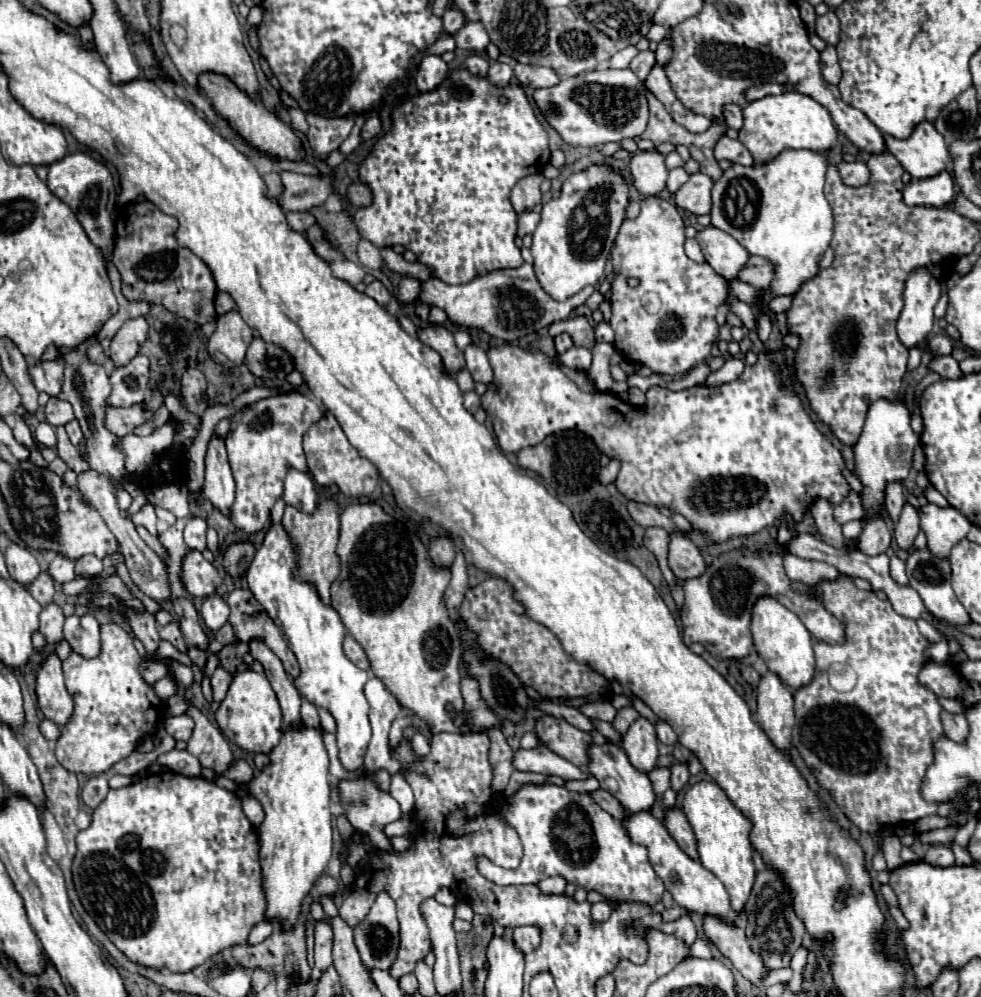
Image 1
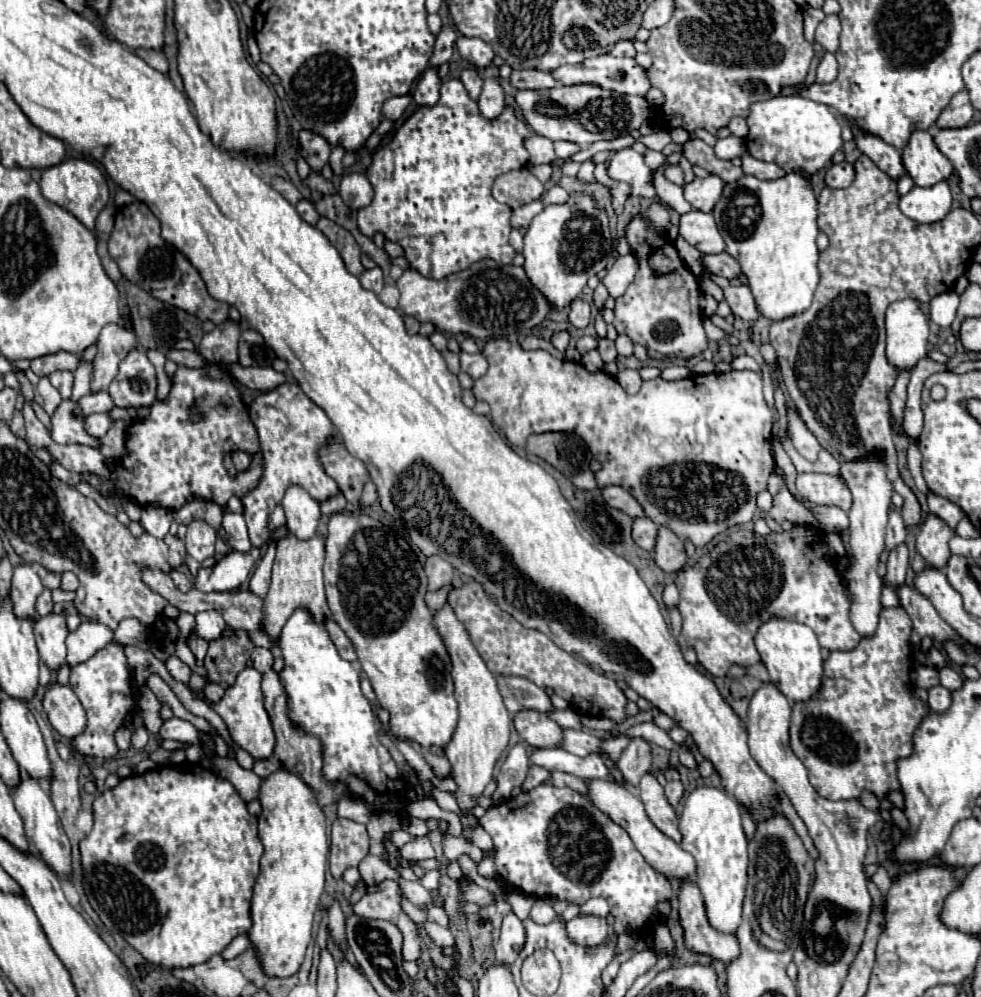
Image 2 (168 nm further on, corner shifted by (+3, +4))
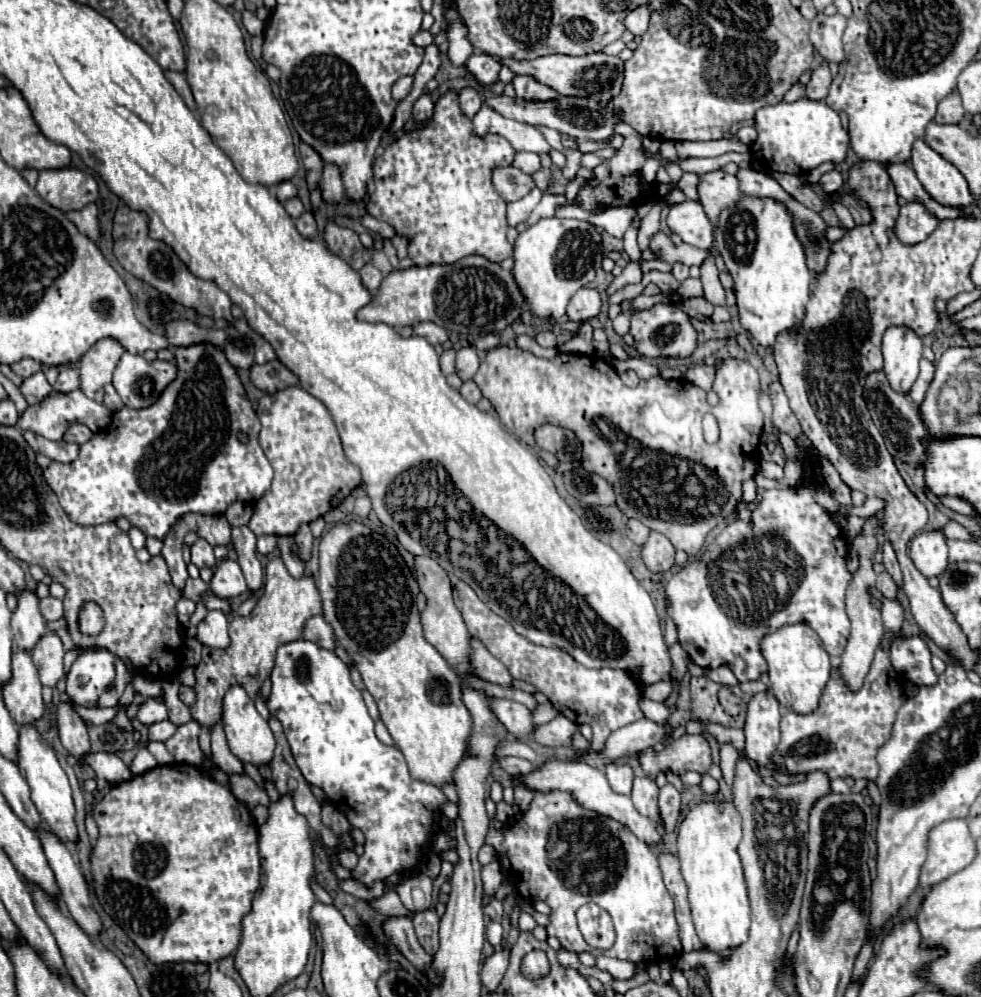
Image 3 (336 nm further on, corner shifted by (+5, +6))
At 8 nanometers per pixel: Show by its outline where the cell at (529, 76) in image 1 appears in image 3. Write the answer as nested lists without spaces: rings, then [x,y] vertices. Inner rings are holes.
[[[514,76],[514,82],[512,82],[516,94],[520,100],[528,100],[528,102],[550,102],[552,98],[558,98],[558,94],[536,82],[532,76]]]

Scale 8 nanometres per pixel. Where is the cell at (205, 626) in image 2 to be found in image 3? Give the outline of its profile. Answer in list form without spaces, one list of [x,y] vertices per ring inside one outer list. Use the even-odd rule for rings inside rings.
[[[212,610],[200,624],[198,624],[198,636],[202,644],[212,648],[228,648],[230,636],[228,636],[228,618],[220,610]]]

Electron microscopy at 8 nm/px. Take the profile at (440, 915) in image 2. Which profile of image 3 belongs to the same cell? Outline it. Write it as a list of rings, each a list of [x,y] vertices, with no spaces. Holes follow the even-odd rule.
[[[394,890],[384,892],[380,898],[368,900],[368,904],[370,904],[376,912],[380,912],[380,914],[384,914],[384,916],[412,916],[412,912],[402,906],[402,902],[400,902],[400,898],[398,898],[398,894],[396,894]]]

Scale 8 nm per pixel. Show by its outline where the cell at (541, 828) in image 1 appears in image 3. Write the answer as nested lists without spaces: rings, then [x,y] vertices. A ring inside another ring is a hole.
[[[538,792],[530,804],[530,810],[522,814],[520,820],[514,820],[502,832],[490,828],[486,836],[486,844],[496,848],[504,876],[512,882],[512,886],[518,890],[518,894],[524,900],[528,902],[542,900],[552,908],[546,930],[548,930],[548,936],[558,938],[566,950],[590,952],[594,956],[604,954],[604,956],[612,956],[612,958],[620,958],[628,962],[646,962],[646,964],[674,960],[682,952],[678,924],[674,918],[674,902],[662,882],[656,854],[648,848],[646,842],[640,842],[624,824],[578,806],[570,794],[566,792],[540,794]],[[592,900],[594,904],[598,904],[612,916],[612,922],[616,928],[616,944],[610,950],[590,948],[578,930],[576,910]]]

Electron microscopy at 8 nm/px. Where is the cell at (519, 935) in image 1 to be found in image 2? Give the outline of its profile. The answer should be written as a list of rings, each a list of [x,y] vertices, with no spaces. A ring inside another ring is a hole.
[[[510,912],[502,924],[500,942],[496,948],[496,962],[512,964],[518,958],[520,950],[524,948],[524,942],[526,942],[526,930],[522,922]]]

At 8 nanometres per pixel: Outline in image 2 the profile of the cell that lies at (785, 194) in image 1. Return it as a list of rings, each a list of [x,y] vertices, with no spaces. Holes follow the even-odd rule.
[[[792,170],[778,180],[758,180],[756,176],[744,174],[742,180],[726,184],[722,198],[712,210],[718,230],[726,240],[726,252],[734,256],[744,276],[748,278],[750,290],[756,298],[758,310],[770,320],[782,320],[804,312],[812,304],[812,296],[818,288],[818,200],[810,178],[802,170]]]

